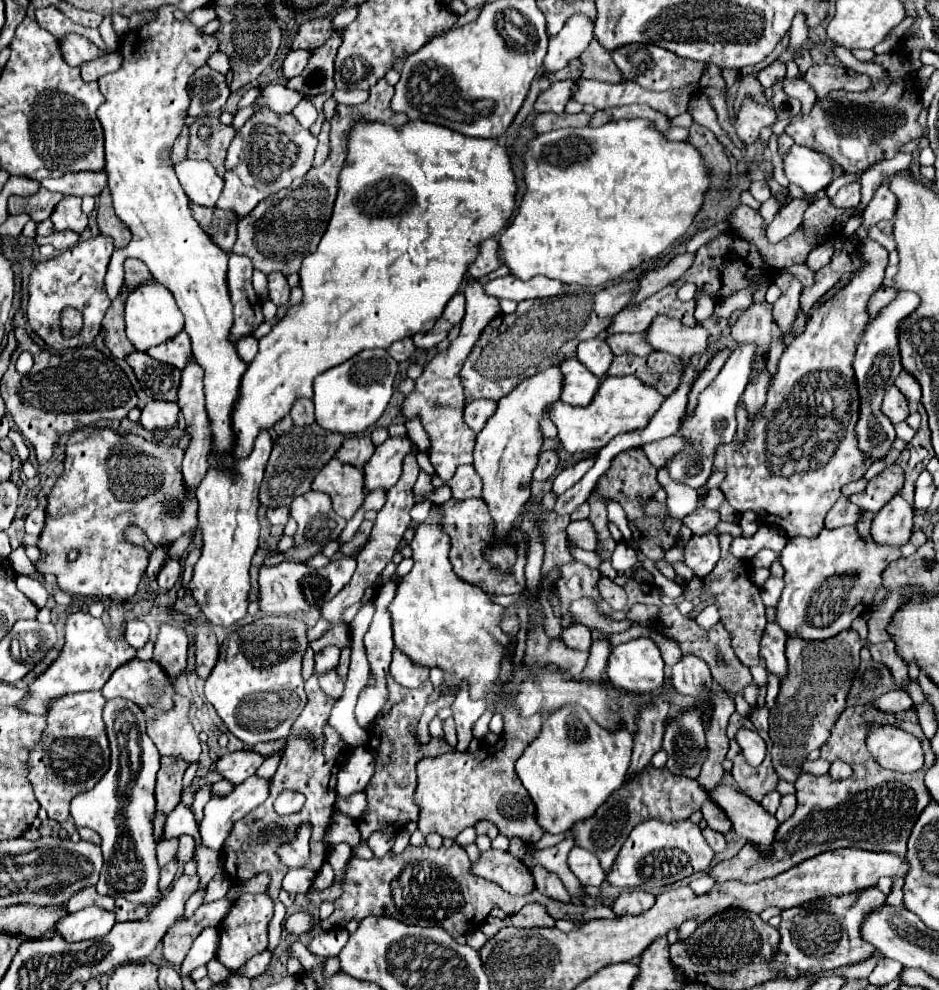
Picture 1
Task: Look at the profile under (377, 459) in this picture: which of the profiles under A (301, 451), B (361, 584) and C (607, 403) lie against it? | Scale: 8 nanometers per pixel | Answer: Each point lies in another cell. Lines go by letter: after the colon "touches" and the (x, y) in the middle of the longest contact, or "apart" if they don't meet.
A: apart
B: touches (401, 470)
C: apart

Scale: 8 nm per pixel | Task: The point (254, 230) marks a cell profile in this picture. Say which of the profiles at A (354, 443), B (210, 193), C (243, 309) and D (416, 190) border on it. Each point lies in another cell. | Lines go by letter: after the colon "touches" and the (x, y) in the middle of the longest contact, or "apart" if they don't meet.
A: apart
B: apart
C: touches (246, 257)
D: touches (340, 172)

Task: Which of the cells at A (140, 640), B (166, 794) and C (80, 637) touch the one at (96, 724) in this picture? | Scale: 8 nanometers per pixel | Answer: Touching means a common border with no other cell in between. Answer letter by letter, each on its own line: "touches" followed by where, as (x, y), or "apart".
A: apart
B: apart
C: touches (69, 693)

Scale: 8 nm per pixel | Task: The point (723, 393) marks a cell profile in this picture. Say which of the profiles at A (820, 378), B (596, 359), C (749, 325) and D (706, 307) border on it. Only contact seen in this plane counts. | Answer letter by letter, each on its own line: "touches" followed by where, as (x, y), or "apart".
A: touches (714, 451)
B: apart
C: touches (757, 351)
D: apart

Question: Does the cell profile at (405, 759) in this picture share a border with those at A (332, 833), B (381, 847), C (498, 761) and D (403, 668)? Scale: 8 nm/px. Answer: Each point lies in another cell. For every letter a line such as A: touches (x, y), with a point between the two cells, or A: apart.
A: touches (358, 830)
B: touches (380, 831)
C: touches (417, 779)
D: touches (403, 685)

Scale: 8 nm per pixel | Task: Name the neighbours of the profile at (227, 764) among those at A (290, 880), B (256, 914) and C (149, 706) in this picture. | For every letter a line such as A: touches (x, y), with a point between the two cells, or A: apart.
A: apart
B: apart
C: apart

